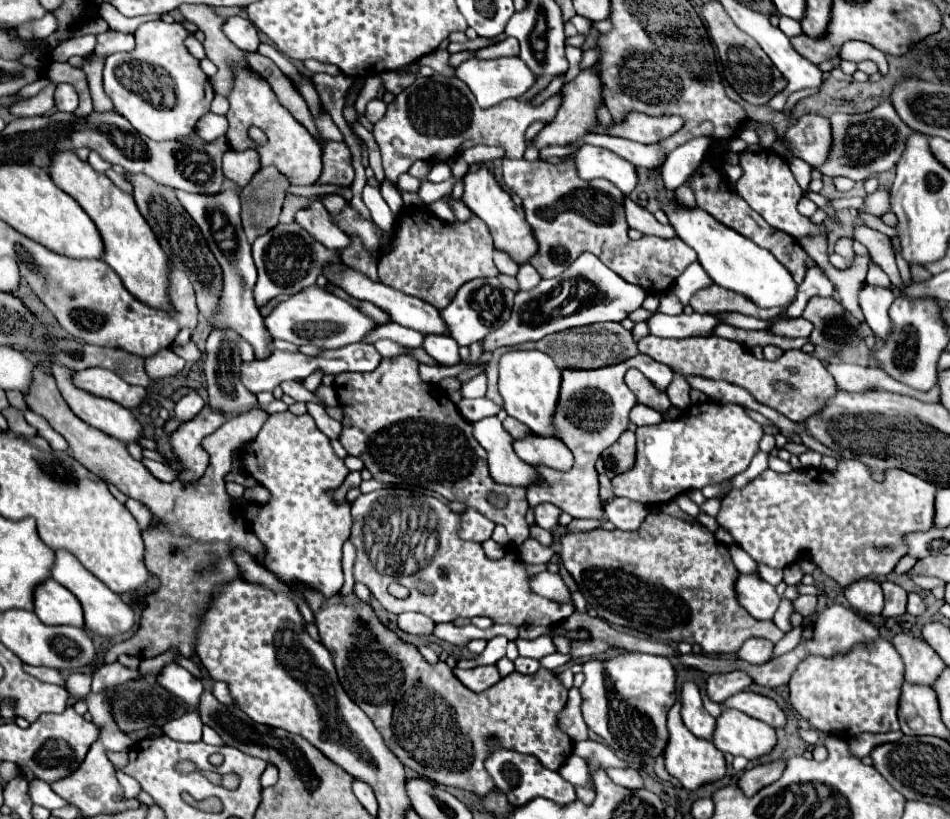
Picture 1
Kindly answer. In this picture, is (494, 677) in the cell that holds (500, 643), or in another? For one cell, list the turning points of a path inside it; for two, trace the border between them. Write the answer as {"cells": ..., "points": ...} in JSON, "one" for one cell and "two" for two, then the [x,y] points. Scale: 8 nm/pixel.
{"cells":"two","points":[[457,666],[459,669],[473,669],[474,667],[496,664]]}

